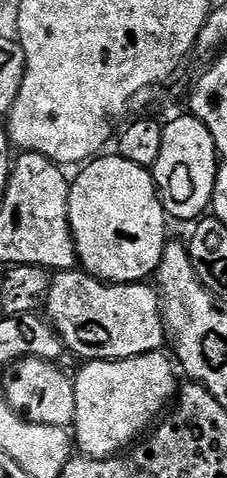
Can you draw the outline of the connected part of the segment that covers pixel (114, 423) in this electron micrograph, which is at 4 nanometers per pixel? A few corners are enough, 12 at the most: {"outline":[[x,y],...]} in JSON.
{"outline":[[163,352],[74,373],[74,441],[106,461],[178,392]]}

